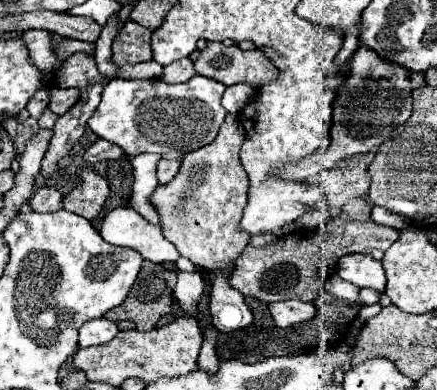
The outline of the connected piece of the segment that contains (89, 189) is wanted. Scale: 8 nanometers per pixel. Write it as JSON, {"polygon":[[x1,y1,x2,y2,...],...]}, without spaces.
{"polygon":[[81,170,81,176,83,182,63,198,63,208,87,220,93,220,109,196,109,186,107,180,97,176,93,170]]}

